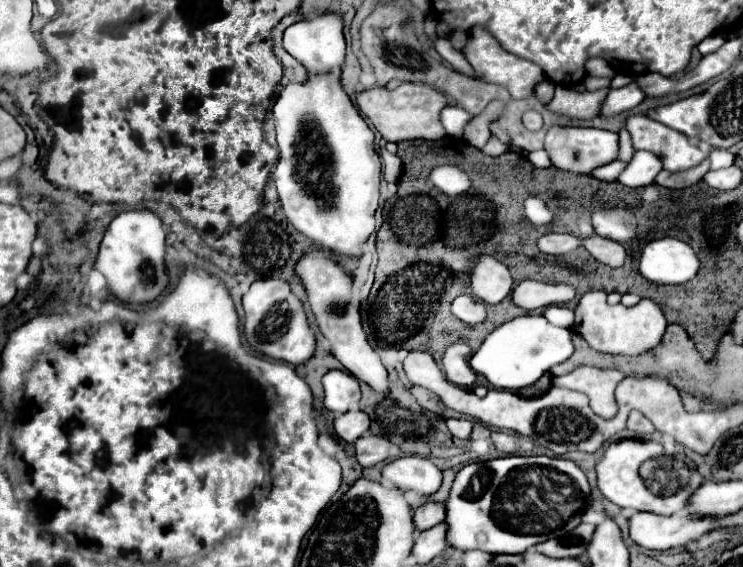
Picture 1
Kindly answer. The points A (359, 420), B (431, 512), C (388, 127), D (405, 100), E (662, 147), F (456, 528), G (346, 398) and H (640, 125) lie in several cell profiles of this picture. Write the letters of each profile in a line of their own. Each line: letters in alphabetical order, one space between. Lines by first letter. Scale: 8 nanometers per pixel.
A
B
C D
E H
F
G

